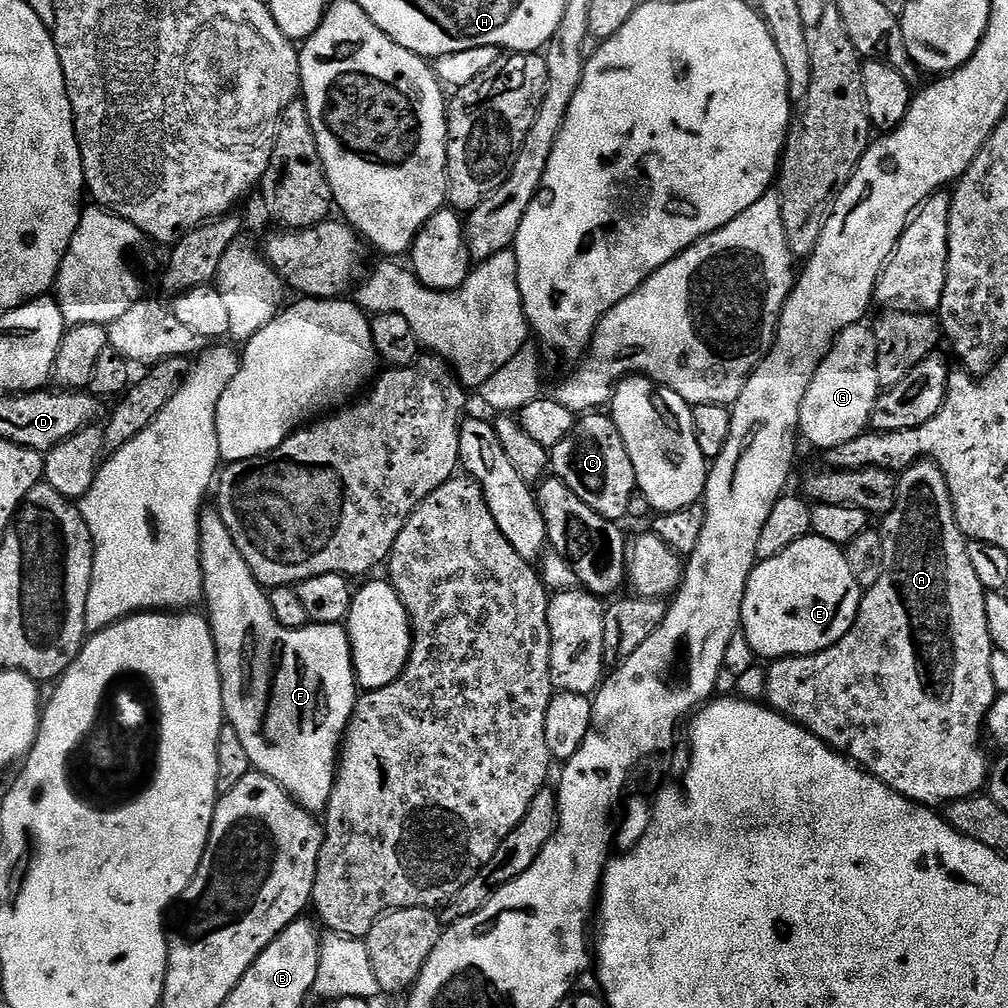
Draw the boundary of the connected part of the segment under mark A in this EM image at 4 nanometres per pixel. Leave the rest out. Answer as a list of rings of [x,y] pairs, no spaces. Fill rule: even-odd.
[[[925,458],[899,473],[894,510],[890,510],[887,516],[883,517],[882,524],[884,528],[879,529],[884,543],[882,578],[878,578],[878,582],[874,582],[874,586],[861,595],[860,609],[850,630],[834,646],[816,652],[812,656],[785,656],[771,661],[766,668],[768,677],[764,700],[767,707],[782,713],[790,720],[795,720],[796,723],[813,732],[822,742],[826,742],[855,764],[859,764],[870,775],[877,776],[883,784],[890,786],[907,800],[929,806],[947,806],[954,800],[983,793],[988,783],[990,756],[984,753],[984,748],[980,745],[980,736],[982,740],[988,711],[998,693],[994,686],[994,678],[990,675],[990,658],[994,649],[990,628],[986,626],[986,589],[982,586],[982,582],[978,582],[978,574],[974,574],[974,565],[970,563],[968,540],[956,521],[946,478],[932,460]]]

